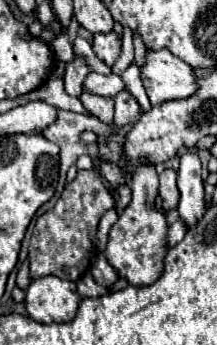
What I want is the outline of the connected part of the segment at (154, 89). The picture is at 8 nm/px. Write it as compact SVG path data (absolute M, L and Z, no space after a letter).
M169 49L149 51L141 77L151 105L187 99L199 89L193 67L175 57Z

